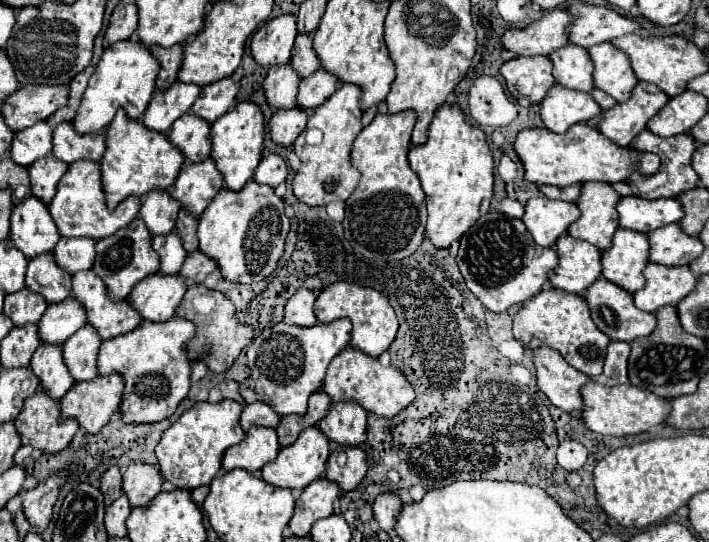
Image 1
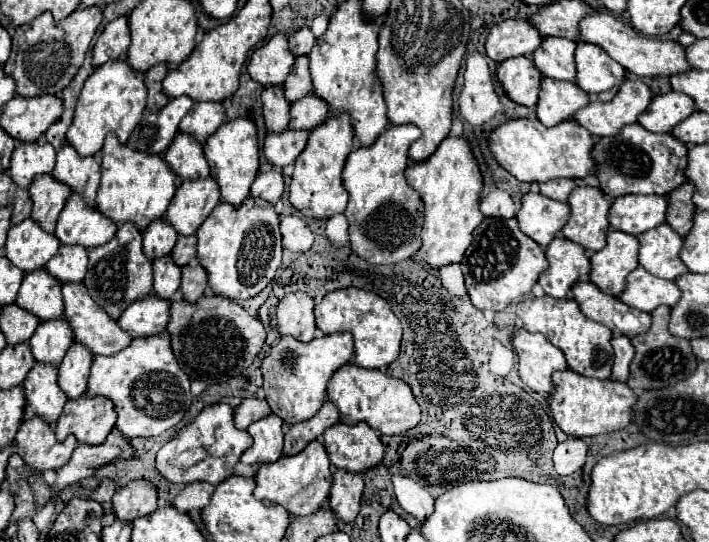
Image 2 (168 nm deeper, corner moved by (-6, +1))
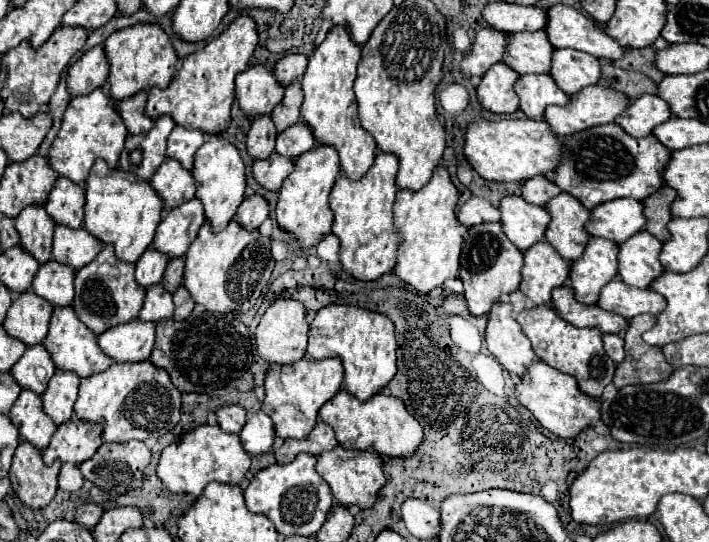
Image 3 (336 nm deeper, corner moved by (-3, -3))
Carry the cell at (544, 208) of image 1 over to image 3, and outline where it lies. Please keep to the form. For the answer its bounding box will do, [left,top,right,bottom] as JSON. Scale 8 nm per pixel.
[500,196,550,252]

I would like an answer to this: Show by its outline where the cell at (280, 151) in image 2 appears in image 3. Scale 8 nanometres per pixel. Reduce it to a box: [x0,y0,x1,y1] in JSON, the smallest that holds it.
[252,154,294,192]

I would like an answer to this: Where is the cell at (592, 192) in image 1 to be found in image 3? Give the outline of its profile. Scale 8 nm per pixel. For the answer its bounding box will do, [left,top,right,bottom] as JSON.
[544,192,590,260]

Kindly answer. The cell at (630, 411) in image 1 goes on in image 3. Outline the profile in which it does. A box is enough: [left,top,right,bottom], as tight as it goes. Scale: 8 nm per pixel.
[516,362,600,438]

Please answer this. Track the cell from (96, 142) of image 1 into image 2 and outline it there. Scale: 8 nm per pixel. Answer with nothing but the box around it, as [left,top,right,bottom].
[53,144,99,206]

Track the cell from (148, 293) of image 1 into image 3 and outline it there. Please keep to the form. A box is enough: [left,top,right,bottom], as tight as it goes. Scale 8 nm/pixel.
[98,318,154,362]

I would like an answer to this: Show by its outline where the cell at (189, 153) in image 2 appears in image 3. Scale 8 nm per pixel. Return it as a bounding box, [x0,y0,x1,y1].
[152,158,196,210]

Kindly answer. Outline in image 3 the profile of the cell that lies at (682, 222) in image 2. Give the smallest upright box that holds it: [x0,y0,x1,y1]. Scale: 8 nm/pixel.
[642,186,676,242]

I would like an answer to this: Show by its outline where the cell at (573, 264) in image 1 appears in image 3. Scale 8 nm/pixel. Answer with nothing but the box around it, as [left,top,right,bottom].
[518,240,570,306]

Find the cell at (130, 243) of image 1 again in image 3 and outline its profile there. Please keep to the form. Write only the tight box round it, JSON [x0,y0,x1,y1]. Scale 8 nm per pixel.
[72,246,146,334]

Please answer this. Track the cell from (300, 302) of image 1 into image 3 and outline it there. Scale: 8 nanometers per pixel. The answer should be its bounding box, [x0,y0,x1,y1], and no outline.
[256,300,308,364]

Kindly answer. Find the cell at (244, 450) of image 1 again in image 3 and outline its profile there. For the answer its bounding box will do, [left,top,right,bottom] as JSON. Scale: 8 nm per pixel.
[240,410,274,456]

